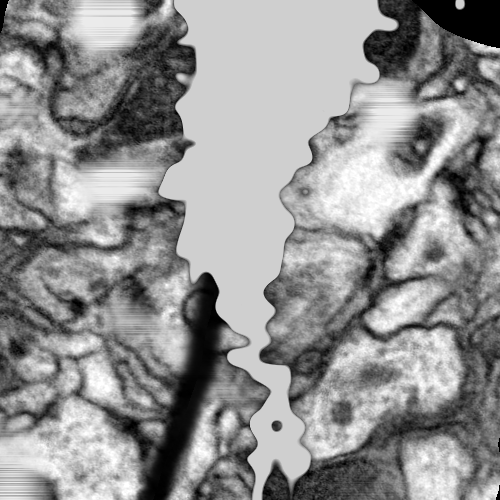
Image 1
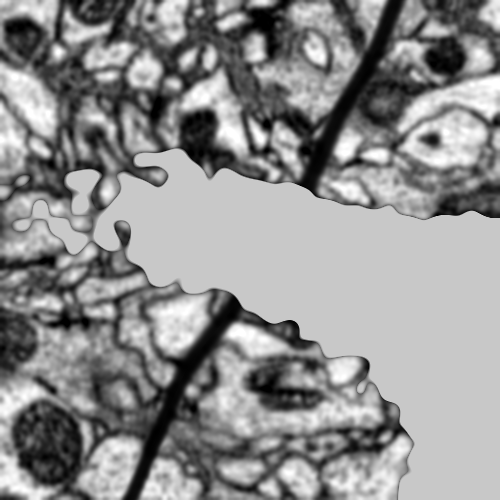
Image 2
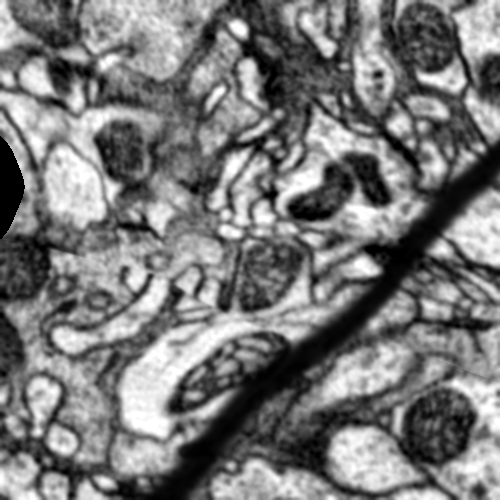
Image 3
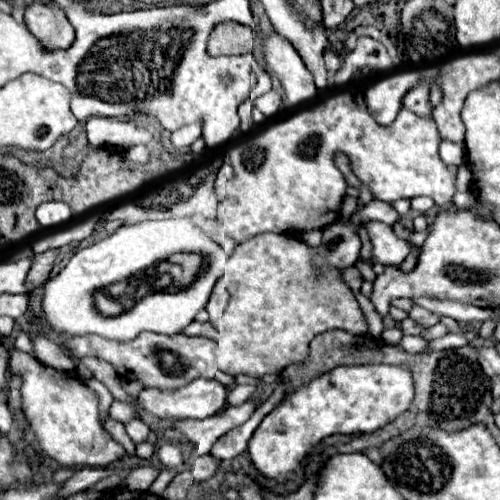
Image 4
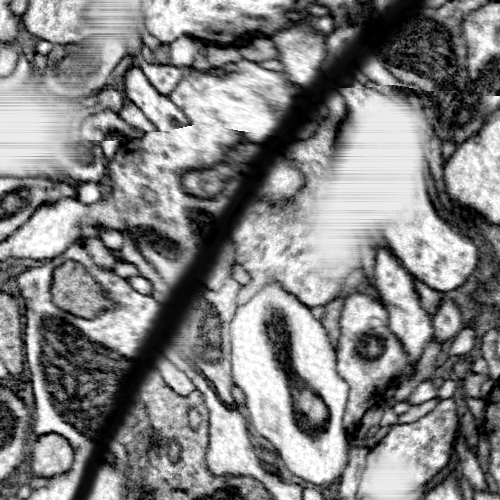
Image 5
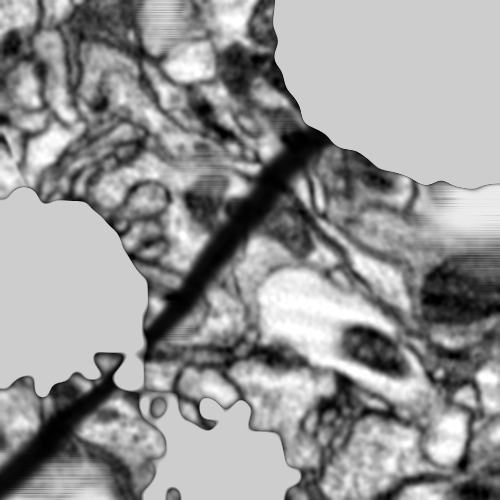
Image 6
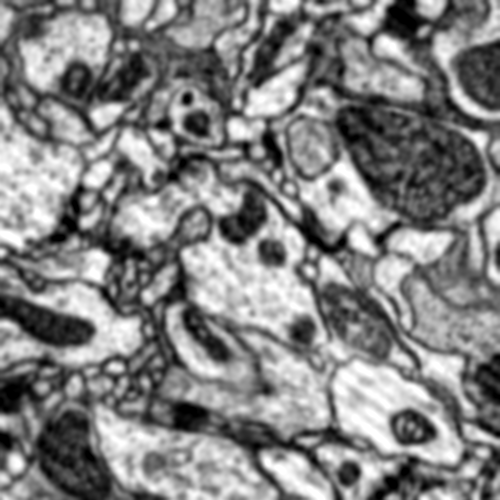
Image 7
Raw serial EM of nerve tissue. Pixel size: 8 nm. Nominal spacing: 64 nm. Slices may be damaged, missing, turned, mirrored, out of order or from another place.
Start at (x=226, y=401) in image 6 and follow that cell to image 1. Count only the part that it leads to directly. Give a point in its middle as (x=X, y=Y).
(x=401, y=306)

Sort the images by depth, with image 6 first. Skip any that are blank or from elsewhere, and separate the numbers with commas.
6, 1, 7, 5, 4, 3, 2

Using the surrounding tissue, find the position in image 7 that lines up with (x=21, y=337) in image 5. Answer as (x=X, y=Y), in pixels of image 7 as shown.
(x=389, y=100)

